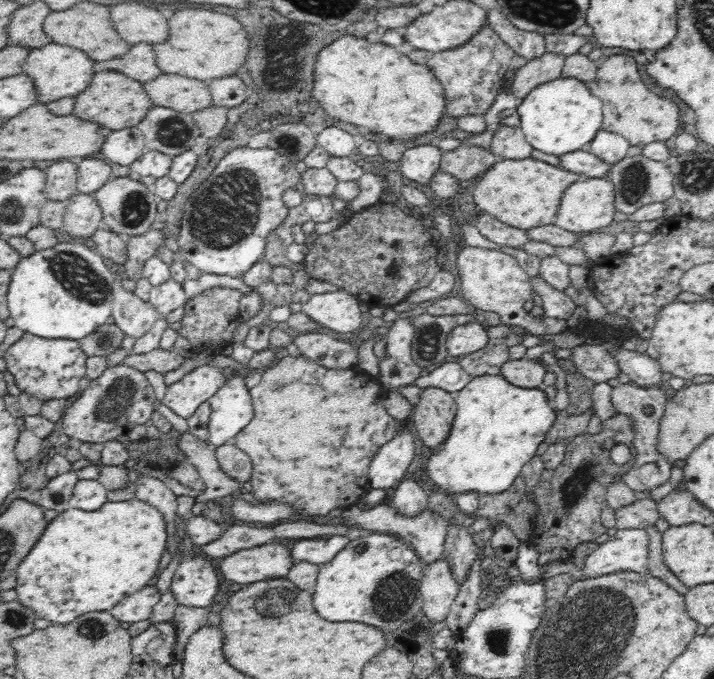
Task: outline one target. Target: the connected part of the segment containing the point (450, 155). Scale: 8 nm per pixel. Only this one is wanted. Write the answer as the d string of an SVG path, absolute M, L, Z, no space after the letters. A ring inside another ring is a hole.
M462 144L454 151L443 153L439 170L470 184L501 160L490 149L476 145L466 148Z

